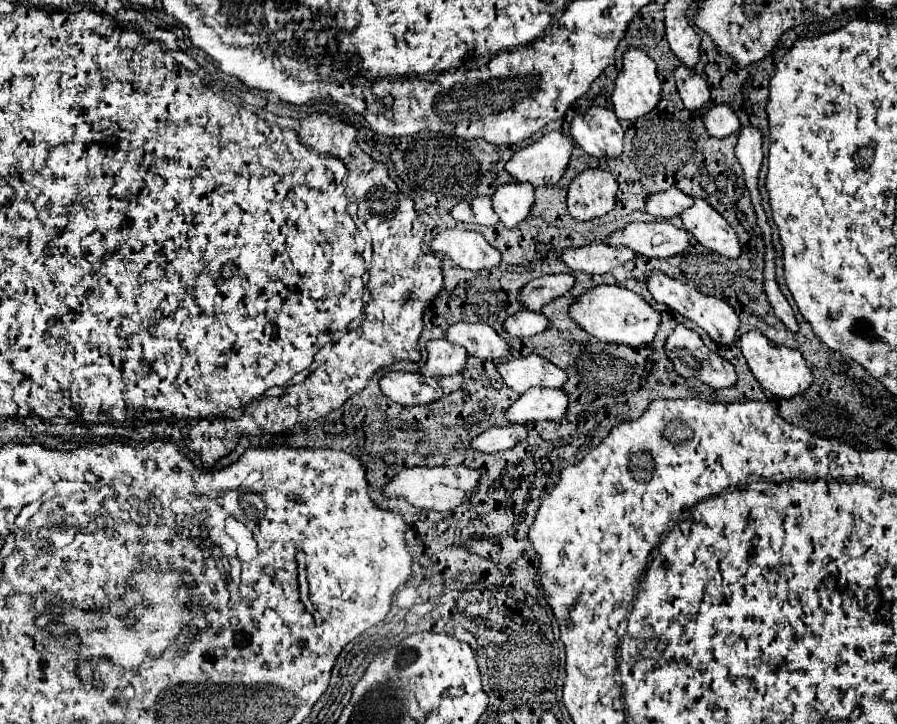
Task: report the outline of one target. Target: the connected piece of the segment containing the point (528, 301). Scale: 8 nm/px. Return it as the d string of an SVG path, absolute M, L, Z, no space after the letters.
M553 274L553 276L541 276L531 280L527 286L523 286L517 294L517 300L525 306L525 310L541 312L545 304L549 304L553 298L563 296L571 286L575 278L571 274Z

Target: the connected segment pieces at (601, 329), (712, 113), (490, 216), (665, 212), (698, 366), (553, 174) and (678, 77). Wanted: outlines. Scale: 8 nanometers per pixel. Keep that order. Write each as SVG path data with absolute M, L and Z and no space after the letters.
M609 284L589 288L581 296L577 296L577 300L569 306L569 316L579 328L589 332L591 336L603 342L627 344L627 346L641 346L651 342L661 320L659 312L651 308L639 294Z
M713 106L701 114L707 132L715 138L725 138L739 130L739 118L731 106Z
M477 196L473 200L459 202L457 206L453 206L449 214L457 222L465 222L465 224L479 224L479 226L499 224L499 218L491 208L491 198L485 198L485 196Z
M669 188L665 192L655 192L651 196L645 198L645 206L643 210L651 216L677 216L679 212L683 212L685 208L689 208L693 204L693 198L683 194L677 188Z
M681 322L667 336L665 354L683 378L697 378L711 388L729 388L737 380L733 364L709 350L699 334Z
M549 132L537 142L517 150L505 164L505 170L517 182L531 182L533 186L557 184L571 158L573 142L561 132Z
M681 64L675 70L675 82L685 108L695 110L703 108L709 102L709 84L695 70L689 70Z

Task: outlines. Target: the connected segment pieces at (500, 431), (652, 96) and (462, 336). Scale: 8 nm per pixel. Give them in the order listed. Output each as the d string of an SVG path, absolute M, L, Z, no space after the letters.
M511 424L511 426L495 426L485 430L483 434L475 436L471 440L473 450L493 454L507 448L513 448L517 442L521 442L527 436L527 430L523 424Z
M631 46L623 54L623 68L615 80L615 90L613 90L613 98L611 98L617 118L633 120L633 118L639 118L639 116L651 112L659 102L659 92L661 92L661 82L655 74L653 58L649 58L641 48Z
M457 322L445 330L445 338L453 344L463 346L469 356L483 360L501 358L511 348L491 326L479 326L479 322Z

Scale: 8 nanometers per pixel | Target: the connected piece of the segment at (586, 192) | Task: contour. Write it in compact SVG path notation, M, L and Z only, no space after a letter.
M587 168L569 184L567 206L577 220L591 220L607 214L615 204L617 180L609 170Z

